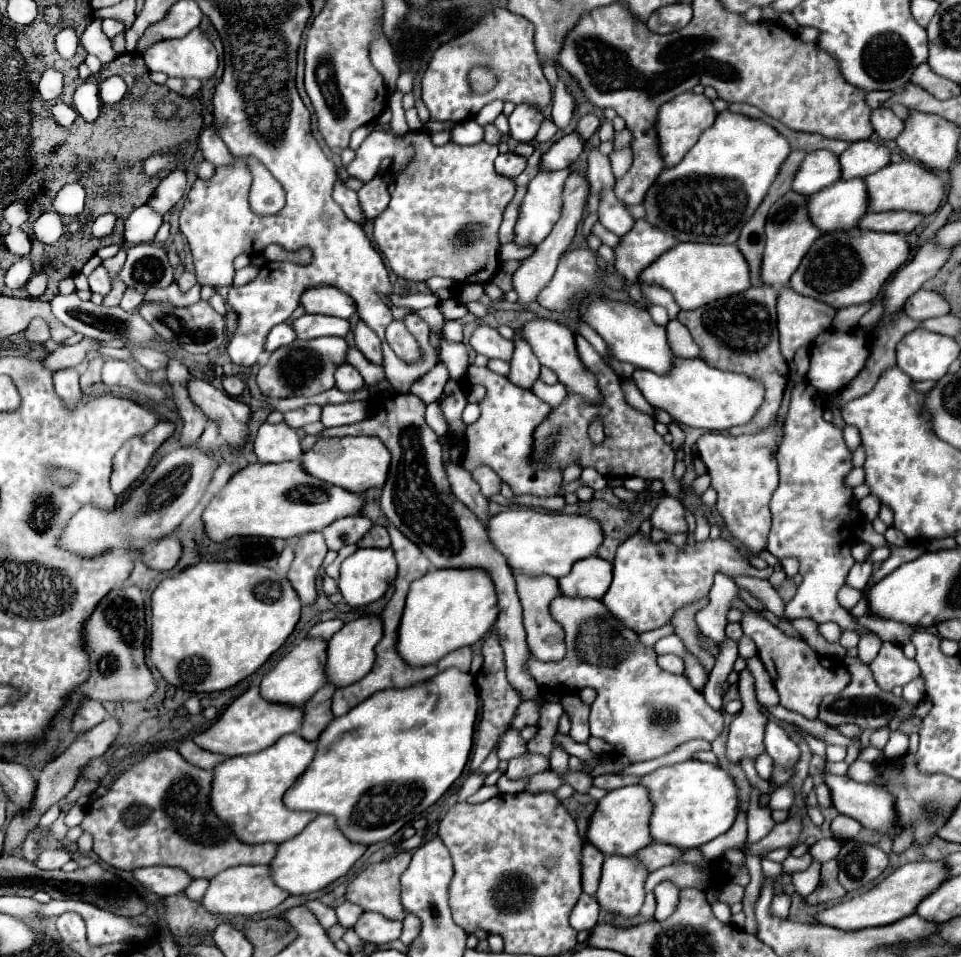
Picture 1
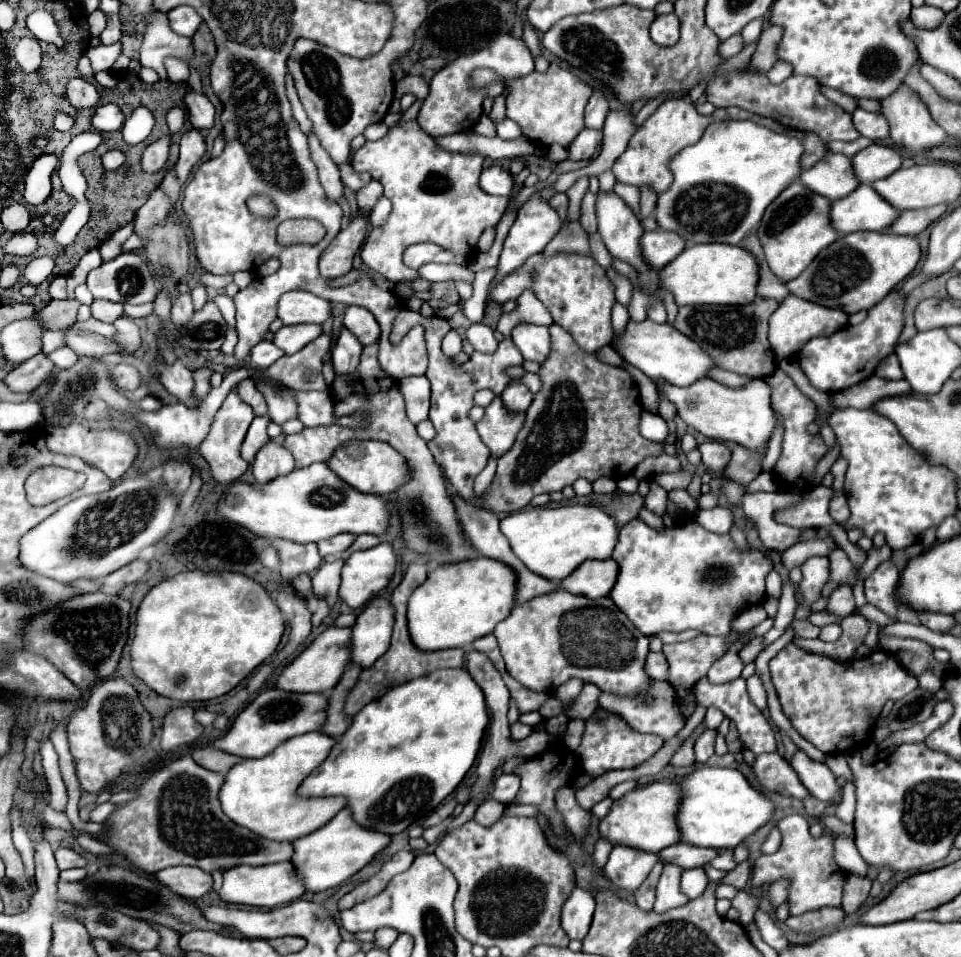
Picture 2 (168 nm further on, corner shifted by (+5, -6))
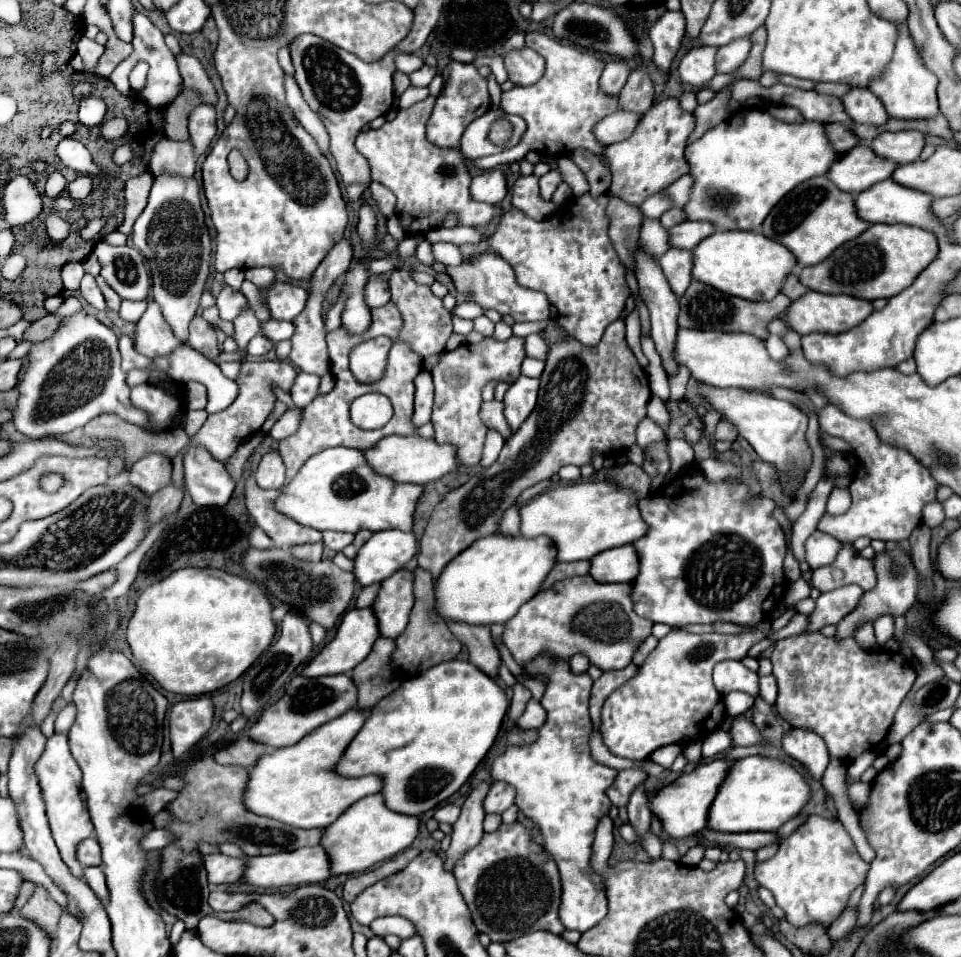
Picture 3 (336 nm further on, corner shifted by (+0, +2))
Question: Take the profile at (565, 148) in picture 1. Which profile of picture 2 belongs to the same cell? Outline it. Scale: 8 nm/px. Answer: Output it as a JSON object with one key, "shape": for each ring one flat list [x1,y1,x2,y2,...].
{"shape":[[583,129,577,139,573,139,573,143,567,147,567,159,571,161,587,161,593,157,597,145,601,143,603,133,601,131,593,131,593,129]]}

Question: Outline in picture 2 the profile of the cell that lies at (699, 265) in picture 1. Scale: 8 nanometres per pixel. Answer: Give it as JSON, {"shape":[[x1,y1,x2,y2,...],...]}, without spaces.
{"shape":[[693,245,685,247,667,267,659,271,663,291,675,297,677,307,683,305,747,305,755,299,755,285,759,279,757,259,741,247,733,245]]}

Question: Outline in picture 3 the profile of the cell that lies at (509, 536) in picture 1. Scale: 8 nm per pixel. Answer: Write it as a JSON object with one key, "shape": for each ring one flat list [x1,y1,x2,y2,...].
{"shape":[[608,481,558,485,556,489,546,491,520,507,520,517,520,533,524,537,548,535,556,543,558,561,566,563,592,559,606,549,634,543,648,531,648,525,644,525,638,509,636,493,630,487,620,487]]}

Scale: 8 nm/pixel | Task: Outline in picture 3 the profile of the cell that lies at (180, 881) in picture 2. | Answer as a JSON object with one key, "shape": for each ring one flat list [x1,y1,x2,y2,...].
{"shape":[[212,853,204,855,204,867,208,871,210,883,236,883,240,881,240,875,244,875,244,859,228,857,224,853]]}

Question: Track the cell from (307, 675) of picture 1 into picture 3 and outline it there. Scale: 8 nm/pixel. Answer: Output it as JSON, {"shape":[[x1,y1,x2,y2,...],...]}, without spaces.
{"shape":[[364,607,364,609,350,609,338,631,336,637,324,645,324,649,304,667,302,675,308,677,324,677,324,675,338,675,338,673,350,673,360,661,364,661,368,657,368,653,372,651,372,643,376,641,376,615,372,615,372,607]]}

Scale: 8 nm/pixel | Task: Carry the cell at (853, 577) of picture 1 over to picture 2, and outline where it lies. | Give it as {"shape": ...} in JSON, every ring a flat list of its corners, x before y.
{"shape":[[841,585,837,587,831,597,827,609,835,615,851,615,855,611,855,599,853,599,853,587]]}

